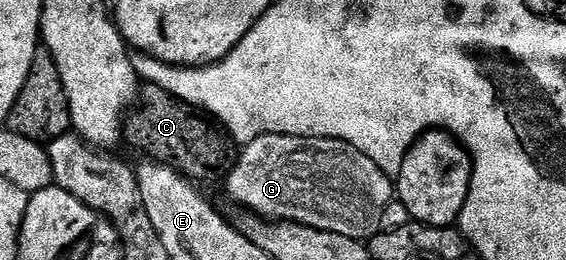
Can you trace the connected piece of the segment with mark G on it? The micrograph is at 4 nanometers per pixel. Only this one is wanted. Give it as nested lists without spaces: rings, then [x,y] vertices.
[[[271,134],[270,136],[254,136],[248,141],[249,144],[241,152],[241,157],[236,157],[235,163],[230,167],[227,175],[224,177],[225,188],[229,191],[229,196],[233,200],[238,200],[252,215],[258,218],[264,218],[270,222],[288,222],[291,224],[306,224],[315,230],[323,230],[331,234],[343,234],[343,238],[351,238],[352,240],[360,240],[368,242],[369,239],[381,231],[381,219],[383,218],[383,210],[395,198],[395,184],[391,179],[390,173],[384,168],[375,166],[375,162],[371,158],[367,158],[365,152],[360,152],[355,144],[343,142],[340,138],[331,136],[280,136],[279,134]]]

